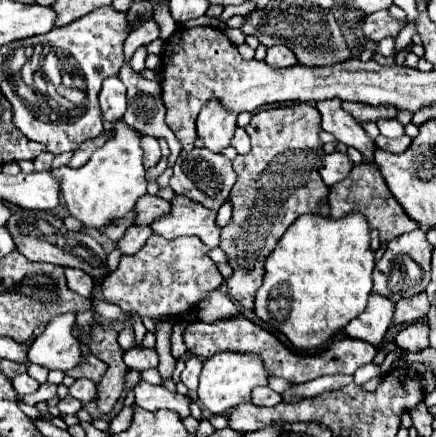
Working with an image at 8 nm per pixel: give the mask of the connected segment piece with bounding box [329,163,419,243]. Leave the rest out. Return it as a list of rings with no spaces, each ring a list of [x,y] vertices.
[[[359,163],[351,169],[351,175],[347,175],[347,179],[343,179],[343,183],[335,183],[335,187],[331,187],[329,193],[329,205],[331,205],[331,217],[339,219],[351,211],[361,211],[365,215],[365,219],[369,221],[371,229],[379,231],[381,241],[391,241],[393,237],[399,237],[407,231],[415,231],[419,229],[419,223],[411,221],[403,207],[395,201],[395,197],[391,195],[385,179],[379,173],[377,165],[365,165]]]

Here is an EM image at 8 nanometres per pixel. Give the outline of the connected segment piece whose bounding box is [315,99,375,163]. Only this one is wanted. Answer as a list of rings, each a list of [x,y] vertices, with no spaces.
[[[339,99],[319,101],[315,107],[321,113],[321,127],[325,131],[329,131],[339,143],[347,147],[355,147],[367,163],[373,163],[375,141],[363,131],[361,123],[351,113],[341,109]]]

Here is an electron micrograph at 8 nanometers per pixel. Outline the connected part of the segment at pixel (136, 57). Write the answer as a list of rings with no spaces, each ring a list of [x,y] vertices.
[[[143,45],[143,47],[139,47],[135,53],[133,53],[133,57],[129,59],[129,67],[133,69],[133,71],[143,71],[145,69],[145,57],[147,57],[147,47]]]

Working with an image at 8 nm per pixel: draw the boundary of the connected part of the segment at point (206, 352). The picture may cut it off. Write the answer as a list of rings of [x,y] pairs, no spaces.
[[[241,313],[235,317],[223,317],[219,321],[213,323],[205,323],[205,321],[193,321],[185,327],[183,331],[183,341],[187,345],[187,351],[199,359],[211,359],[215,353],[221,351],[235,351],[235,353],[255,353],[263,359],[269,375],[273,377],[283,377],[289,383],[307,383],[313,381],[317,377],[323,375],[335,375],[335,373],[345,373],[345,375],[353,375],[359,367],[367,365],[373,361],[373,357],[377,355],[375,347],[371,347],[365,341],[359,339],[349,339],[349,337],[337,337],[335,341],[331,341],[331,345],[317,353],[317,355],[303,355],[303,353],[295,353],[291,351],[287,345],[283,345],[273,333],[269,333],[267,329],[251,323],[247,317],[243,317]]]

